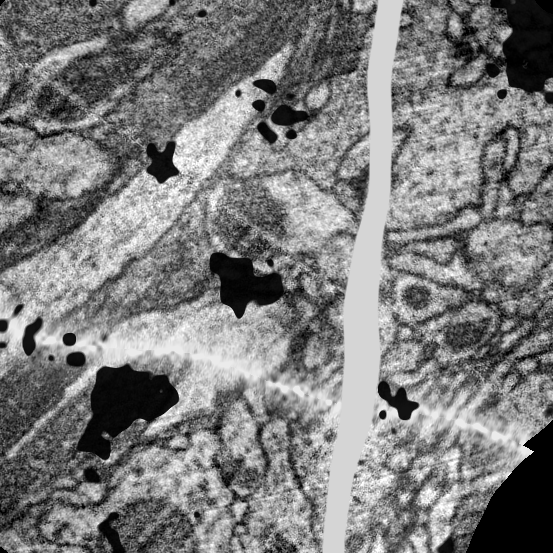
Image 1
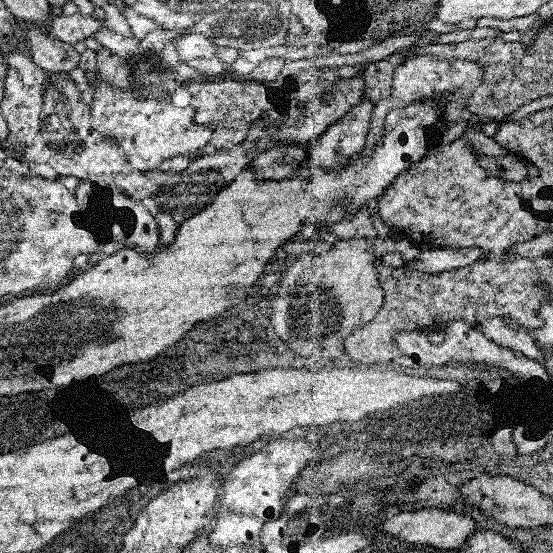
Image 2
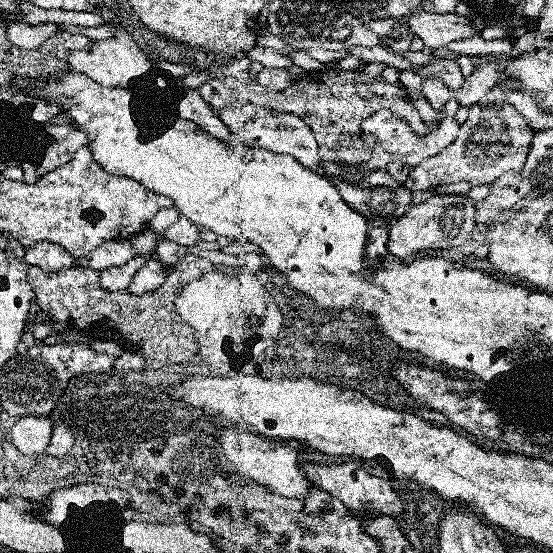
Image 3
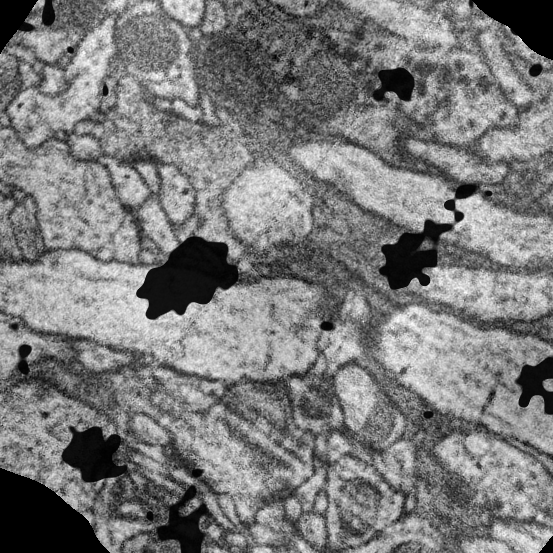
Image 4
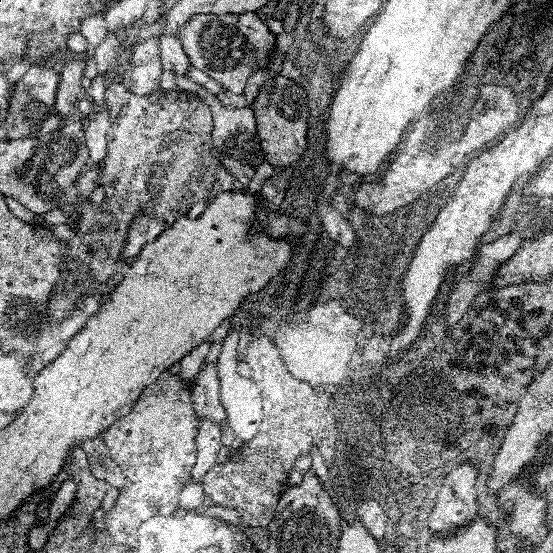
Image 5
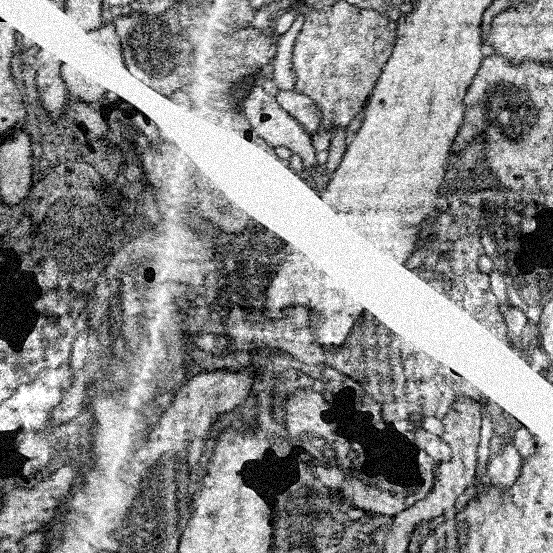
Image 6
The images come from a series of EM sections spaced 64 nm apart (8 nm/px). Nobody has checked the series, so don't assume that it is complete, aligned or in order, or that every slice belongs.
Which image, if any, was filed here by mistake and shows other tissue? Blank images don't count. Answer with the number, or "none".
none

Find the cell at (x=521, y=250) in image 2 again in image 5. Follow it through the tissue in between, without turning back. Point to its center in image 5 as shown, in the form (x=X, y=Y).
(x=190, y=496)

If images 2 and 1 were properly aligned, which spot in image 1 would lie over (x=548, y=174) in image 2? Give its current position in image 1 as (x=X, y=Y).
(x=518, y=114)

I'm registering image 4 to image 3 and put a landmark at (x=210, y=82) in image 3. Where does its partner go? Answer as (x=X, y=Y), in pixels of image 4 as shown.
(x=102, y=387)

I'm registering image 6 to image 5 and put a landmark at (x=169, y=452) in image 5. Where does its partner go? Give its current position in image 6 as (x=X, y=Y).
(x=325, y=49)

